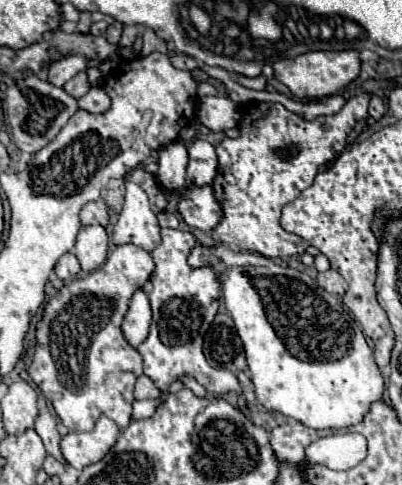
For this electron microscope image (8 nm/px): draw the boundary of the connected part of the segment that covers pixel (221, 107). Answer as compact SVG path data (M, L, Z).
M201 97L197 105L197 121L211 131L237 127L239 105L227 97Z

